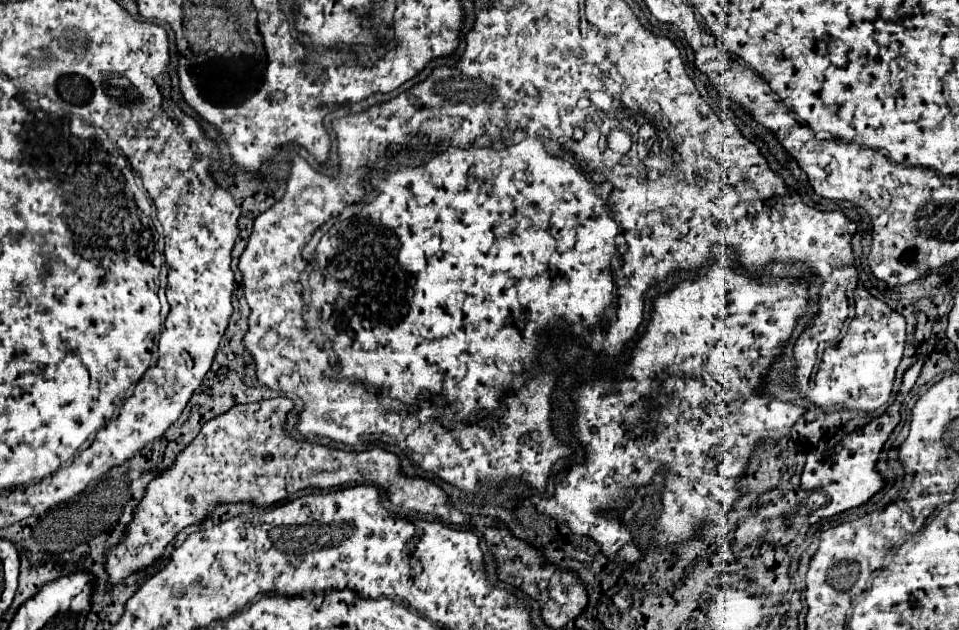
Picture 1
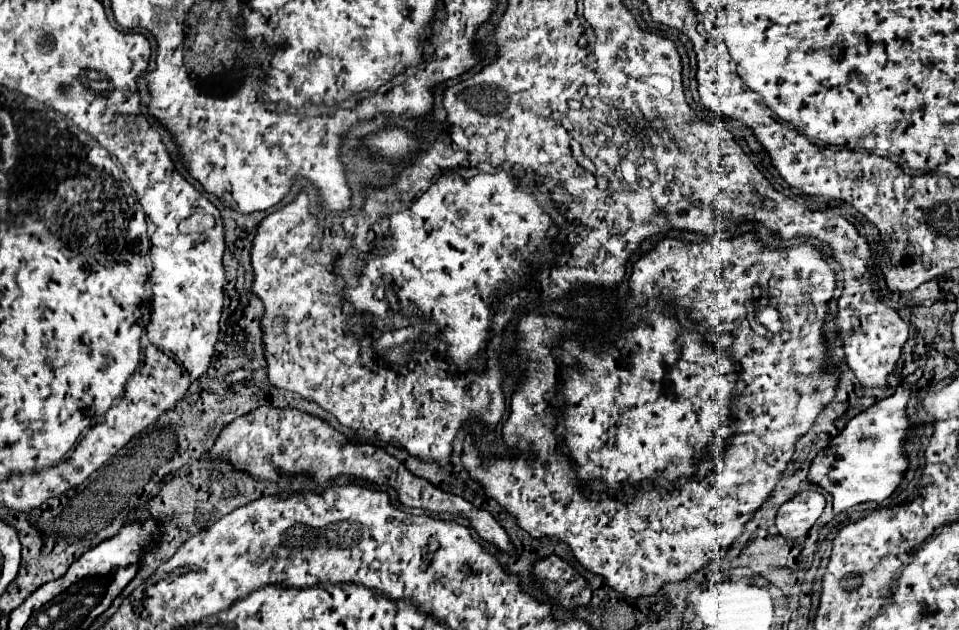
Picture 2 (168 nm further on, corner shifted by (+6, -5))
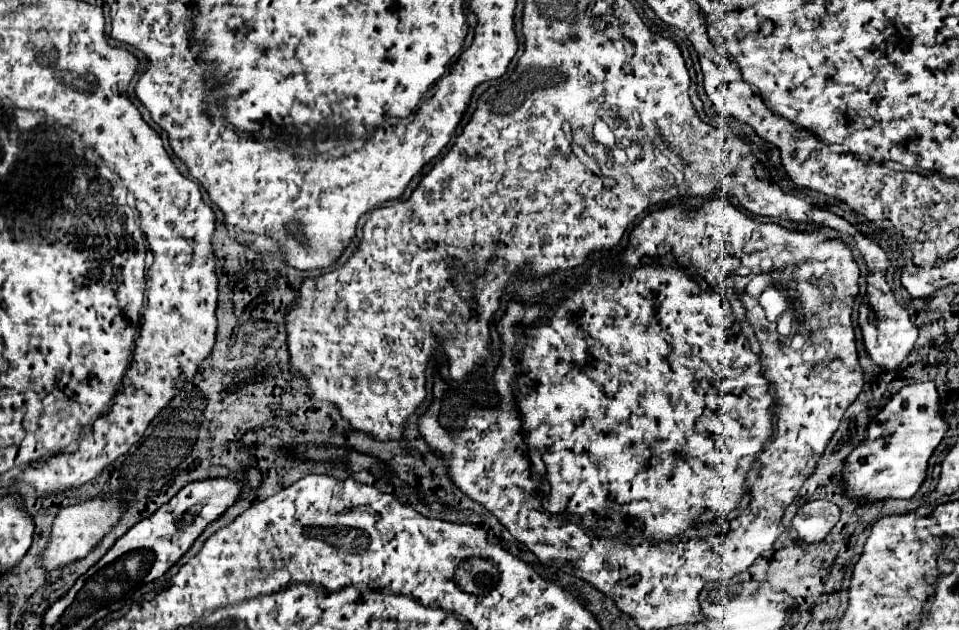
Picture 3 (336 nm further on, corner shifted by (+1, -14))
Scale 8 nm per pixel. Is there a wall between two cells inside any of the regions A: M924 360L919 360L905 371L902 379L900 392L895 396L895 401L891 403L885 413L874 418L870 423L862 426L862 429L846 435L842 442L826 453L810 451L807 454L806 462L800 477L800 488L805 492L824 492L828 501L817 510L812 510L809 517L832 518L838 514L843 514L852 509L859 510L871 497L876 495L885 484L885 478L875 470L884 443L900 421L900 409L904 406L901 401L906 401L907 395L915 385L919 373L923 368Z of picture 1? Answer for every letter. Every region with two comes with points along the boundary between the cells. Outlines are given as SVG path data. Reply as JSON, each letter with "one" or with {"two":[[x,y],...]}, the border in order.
{"A":"one"}

